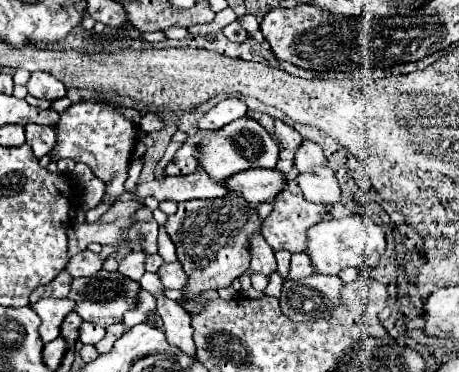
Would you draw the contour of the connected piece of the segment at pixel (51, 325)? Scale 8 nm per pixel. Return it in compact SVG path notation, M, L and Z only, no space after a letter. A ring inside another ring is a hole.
M40 299L38 303L32 305L36 315L40 317L40 339L44 343L52 341L60 333L60 323L64 317L72 311L72 301L70 299Z

